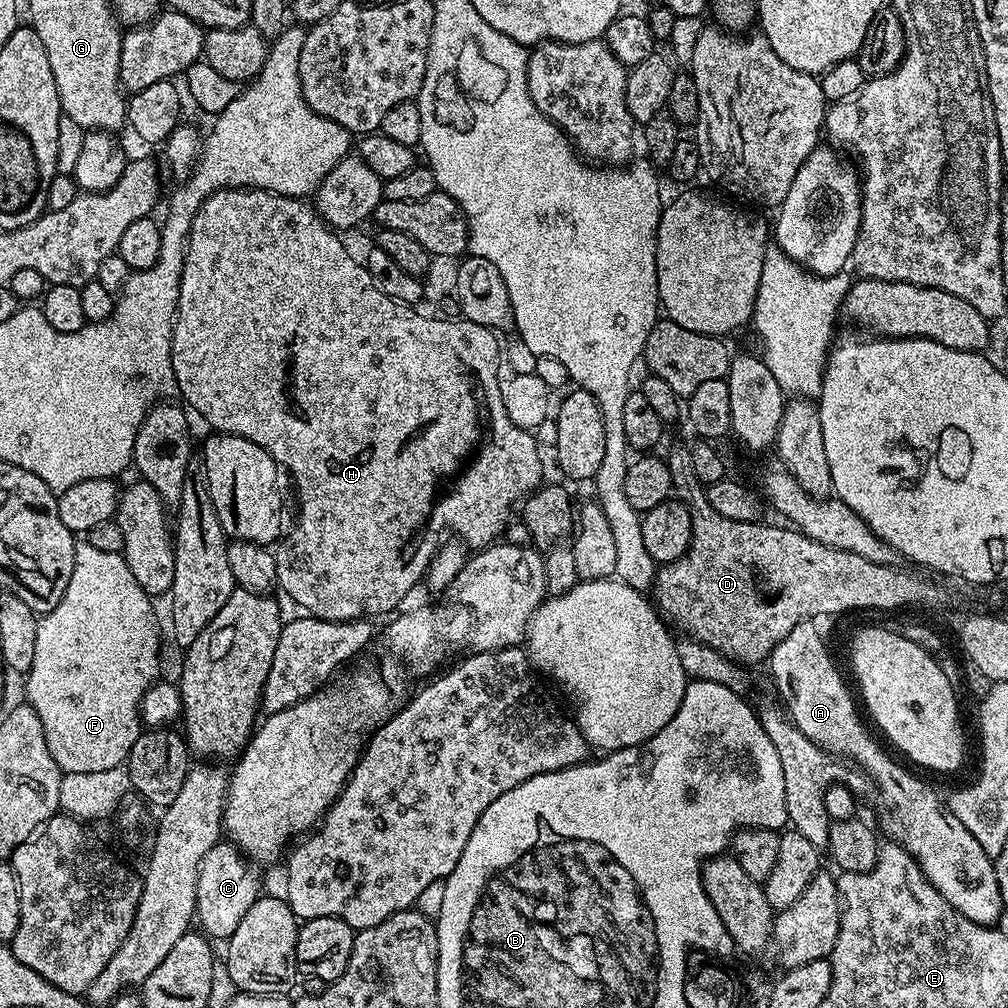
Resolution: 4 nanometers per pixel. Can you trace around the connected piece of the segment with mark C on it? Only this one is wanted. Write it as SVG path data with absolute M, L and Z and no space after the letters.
M221 842L206 850L206 858L202 858L198 870L195 914L203 935L213 941L224 942L234 934L234 930L238 930L238 922L242 922L246 910L250 910L250 906L254 906L262 894L255 871L257 869L249 863L244 853L231 842Z

